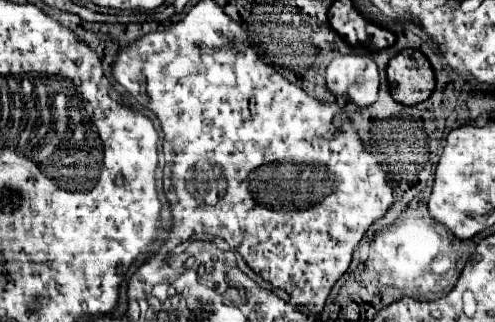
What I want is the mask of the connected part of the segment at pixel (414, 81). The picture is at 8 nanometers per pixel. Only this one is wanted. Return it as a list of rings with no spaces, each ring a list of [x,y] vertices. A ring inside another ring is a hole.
[[[405,49],[387,65],[387,79],[391,95],[397,103],[417,105],[429,99],[435,77],[427,57],[417,49]]]

